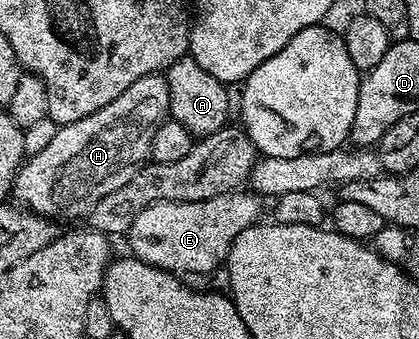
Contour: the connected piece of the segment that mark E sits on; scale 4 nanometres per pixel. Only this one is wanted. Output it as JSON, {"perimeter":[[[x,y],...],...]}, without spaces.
{"perimeter":[[[244,189],[227,191],[225,195],[206,201],[155,203],[134,217],[126,236],[132,250],[129,252],[143,263],[163,271],[181,276],[208,275],[227,264],[234,237],[261,218],[260,203],[261,196]]]}

